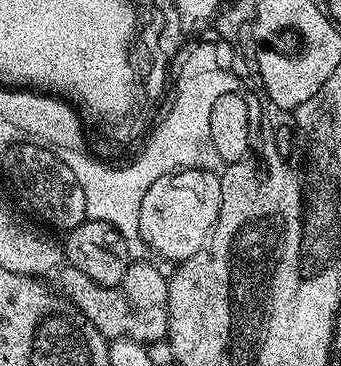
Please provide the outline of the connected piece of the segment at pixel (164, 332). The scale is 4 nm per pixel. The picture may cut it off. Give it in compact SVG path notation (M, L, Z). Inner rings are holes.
M130 263L127 274L115 286L91 282L83 270L62 266L55 273L56 287L66 300L93 323L95 330L111 340L139 340L153 346L156 340L164 341L169 334L169 282L159 274L156 263Z

